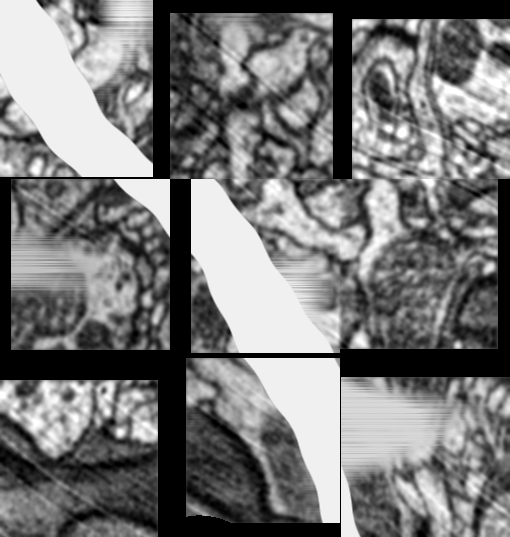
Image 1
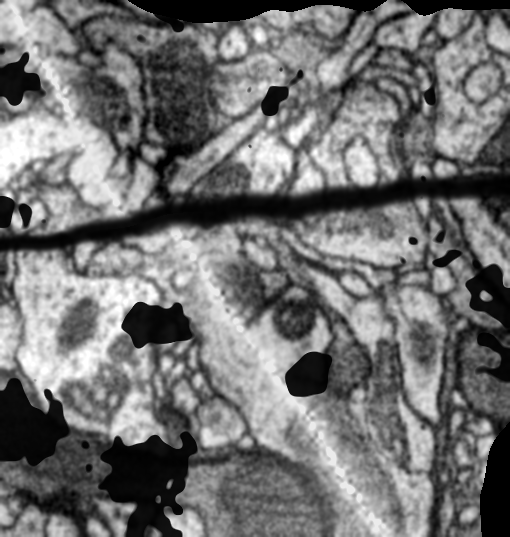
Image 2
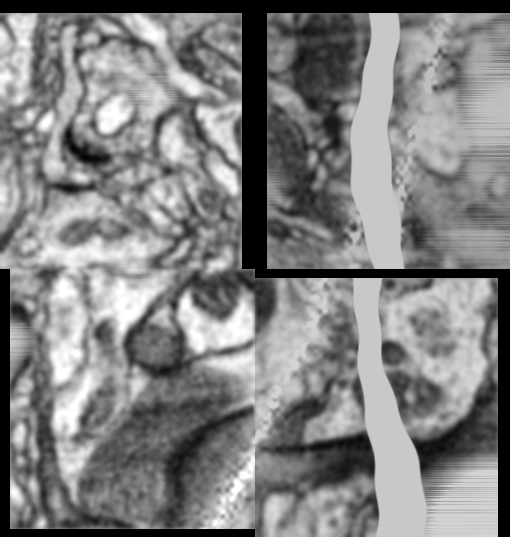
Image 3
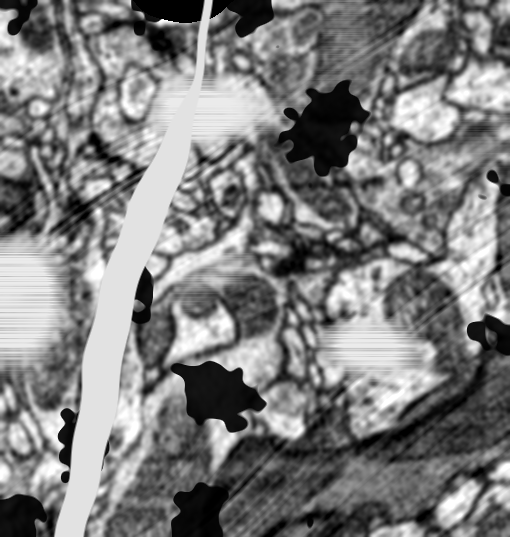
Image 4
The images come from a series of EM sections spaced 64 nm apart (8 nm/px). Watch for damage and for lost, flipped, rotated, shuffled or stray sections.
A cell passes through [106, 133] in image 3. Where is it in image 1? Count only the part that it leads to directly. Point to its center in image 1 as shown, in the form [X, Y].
[380, 90]

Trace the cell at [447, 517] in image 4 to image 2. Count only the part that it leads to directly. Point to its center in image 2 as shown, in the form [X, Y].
[61, 531]

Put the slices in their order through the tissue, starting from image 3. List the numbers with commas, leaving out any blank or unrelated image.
3, 2, 4, 1

